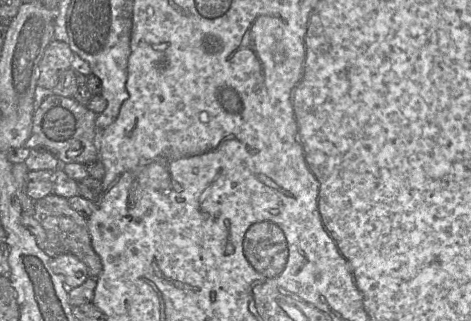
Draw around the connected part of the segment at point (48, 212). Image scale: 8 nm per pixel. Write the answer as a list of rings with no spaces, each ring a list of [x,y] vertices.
[[[52,193],[36,200],[34,217],[45,229],[47,239],[44,252],[49,257],[72,254],[87,266],[89,277],[98,278],[103,265],[99,255],[92,247],[87,219],[74,210],[66,198]]]

